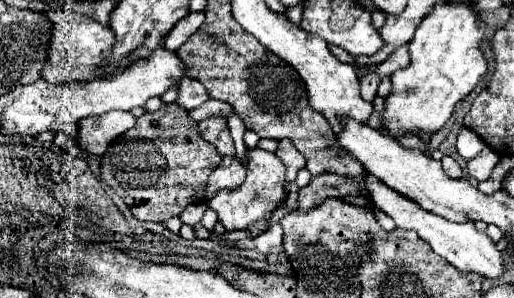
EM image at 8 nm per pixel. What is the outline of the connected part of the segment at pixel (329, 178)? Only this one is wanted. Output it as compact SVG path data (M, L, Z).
M320 173L316 177L312 177L312 181L298 189L298 211L308 211L310 207L318 205L322 199L326 197L346 197L346 195L354 195L360 193L360 185L346 177L346 175L336 175L336 173Z

